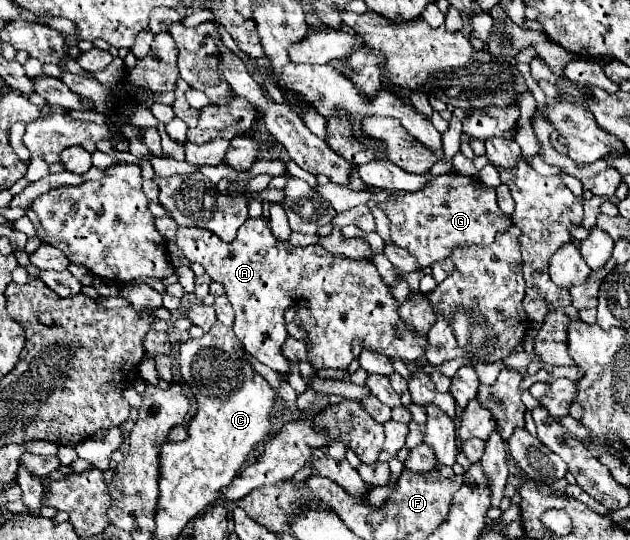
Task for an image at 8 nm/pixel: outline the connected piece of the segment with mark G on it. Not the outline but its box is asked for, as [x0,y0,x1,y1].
[378,173,510,267]

